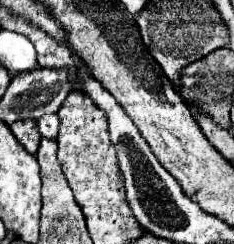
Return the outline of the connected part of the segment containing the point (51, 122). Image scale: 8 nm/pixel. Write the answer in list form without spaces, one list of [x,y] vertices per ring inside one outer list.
[[[45,115],[41,119],[37,119],[37,127],[39,133],[47,139],[55,139],[59,135],[59,117],[57,115]]]

